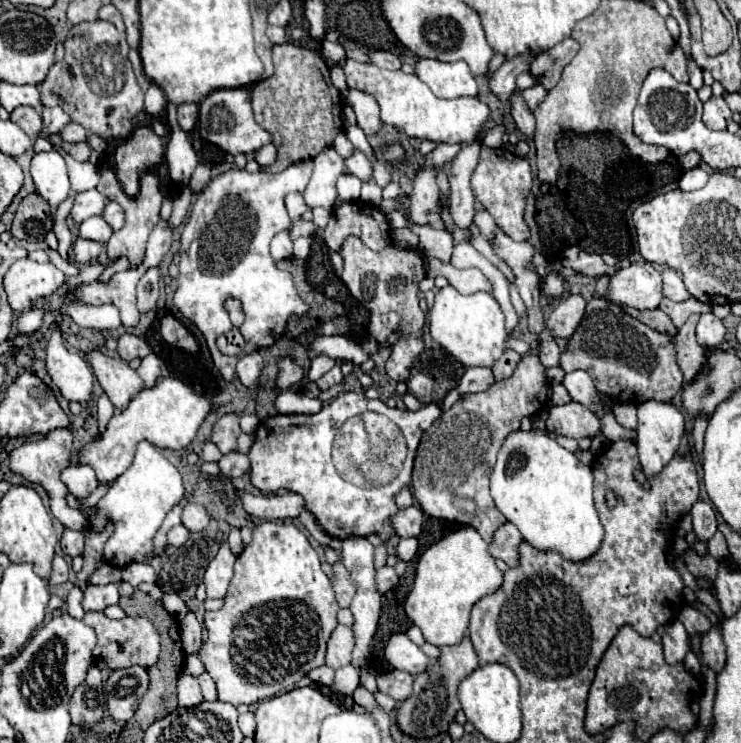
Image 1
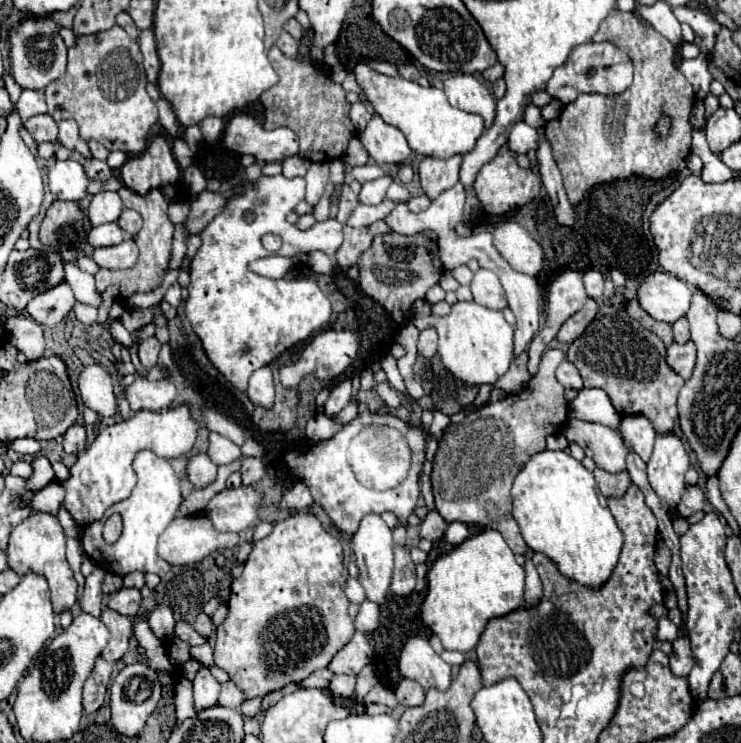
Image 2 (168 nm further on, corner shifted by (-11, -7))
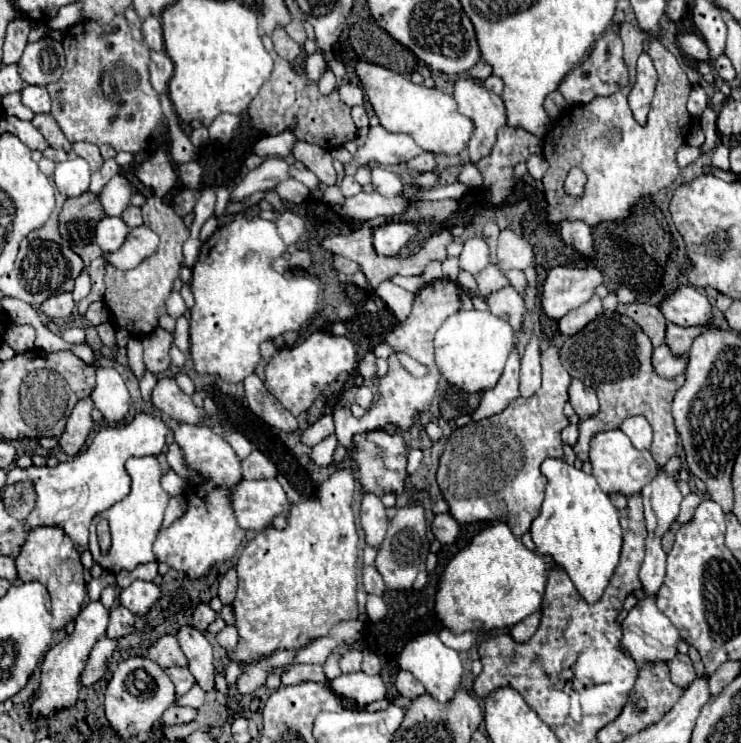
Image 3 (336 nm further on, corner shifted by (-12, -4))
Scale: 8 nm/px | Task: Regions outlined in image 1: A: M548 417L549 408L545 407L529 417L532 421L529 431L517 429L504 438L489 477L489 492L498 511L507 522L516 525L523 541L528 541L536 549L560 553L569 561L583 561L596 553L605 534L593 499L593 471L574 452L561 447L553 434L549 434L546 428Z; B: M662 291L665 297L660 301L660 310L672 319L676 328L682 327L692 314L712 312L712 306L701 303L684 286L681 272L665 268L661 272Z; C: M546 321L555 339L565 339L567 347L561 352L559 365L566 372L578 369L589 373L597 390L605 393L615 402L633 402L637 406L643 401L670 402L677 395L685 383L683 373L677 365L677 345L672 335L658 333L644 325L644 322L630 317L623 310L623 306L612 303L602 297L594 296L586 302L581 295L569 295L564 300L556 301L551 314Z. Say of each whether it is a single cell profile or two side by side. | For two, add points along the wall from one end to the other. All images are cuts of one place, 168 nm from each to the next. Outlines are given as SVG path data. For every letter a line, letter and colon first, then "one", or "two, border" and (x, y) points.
A: one
B: two, border (665, 295), (668, 299), (679, 301), (690, 296)
C: two, border (587, 302), (583, 317), (567, 342)

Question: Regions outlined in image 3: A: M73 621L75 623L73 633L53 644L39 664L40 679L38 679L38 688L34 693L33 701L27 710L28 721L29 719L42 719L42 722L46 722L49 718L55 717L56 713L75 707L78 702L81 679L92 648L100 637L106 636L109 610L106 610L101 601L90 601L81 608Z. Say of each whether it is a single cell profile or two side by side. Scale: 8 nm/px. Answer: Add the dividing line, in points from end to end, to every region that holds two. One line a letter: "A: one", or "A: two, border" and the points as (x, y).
A: one

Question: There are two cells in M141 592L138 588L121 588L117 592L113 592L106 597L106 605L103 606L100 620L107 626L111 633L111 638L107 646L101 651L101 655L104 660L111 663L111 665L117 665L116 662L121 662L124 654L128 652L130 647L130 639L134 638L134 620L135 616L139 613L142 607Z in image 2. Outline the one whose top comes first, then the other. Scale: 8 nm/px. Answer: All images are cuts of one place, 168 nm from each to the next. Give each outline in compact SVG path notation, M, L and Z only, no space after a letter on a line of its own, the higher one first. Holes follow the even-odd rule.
M121 588L106 597L106 605L110 610L116 610L119 614L124 614L135 620L135 616L142 607L141 592L138 588Z
M107 605L103 606L100 620L111 633L109 643L103 648L100 656L115 666L128 652L130 639L134 638L134 620L116 610L110 610Z

